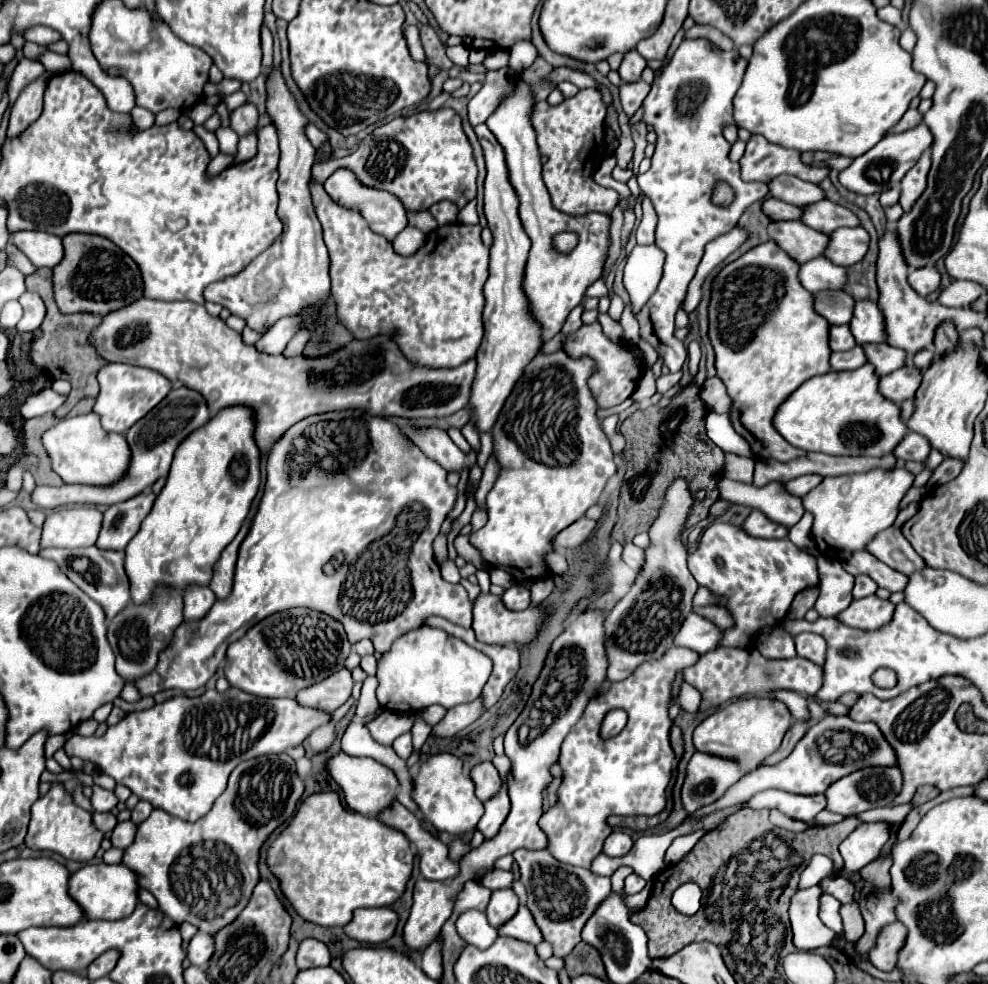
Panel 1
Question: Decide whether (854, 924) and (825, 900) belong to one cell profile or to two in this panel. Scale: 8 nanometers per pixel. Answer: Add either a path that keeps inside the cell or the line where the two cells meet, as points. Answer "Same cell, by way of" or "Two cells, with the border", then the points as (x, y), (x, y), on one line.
Two cells, with the border (841, 904), (840, 915), (843, 923), (843, 934)

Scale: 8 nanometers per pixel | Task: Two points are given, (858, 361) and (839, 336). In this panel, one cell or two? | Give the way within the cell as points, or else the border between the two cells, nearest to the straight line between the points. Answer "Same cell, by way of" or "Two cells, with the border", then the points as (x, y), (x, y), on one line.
Two cells, with the border (831, 351), (849, 351), (852, 350), (857, 344)

